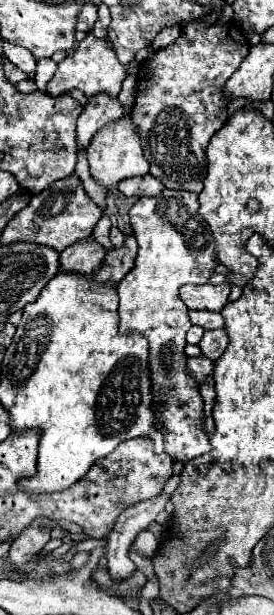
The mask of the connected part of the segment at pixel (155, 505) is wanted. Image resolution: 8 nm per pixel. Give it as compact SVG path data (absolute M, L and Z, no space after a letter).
M167 495L135 503L129 511L123 511L121 517L115 521L105 547L107 569L111 577L127 579L135 573L135 563L129 559L129 547L135 541L137 533L147 529L155 521L157 513L165 509L165 503Z

